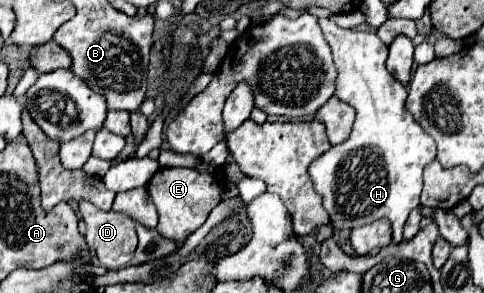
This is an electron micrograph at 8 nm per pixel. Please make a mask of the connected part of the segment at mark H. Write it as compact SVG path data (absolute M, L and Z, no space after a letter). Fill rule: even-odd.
M321 20L319 24L331 46L337 68L335 96L351 104L357 118L345 142L331 146L321 158L315 158L309 164L309 176L317 194L323 198L329 222L337 230L353 230L379 218L387 218L393 226L393 242L401 242L409 212L421 204L421 172L437 156L435 142L405 110L409 90L407 86L401 86L385 66L387 44L369 30L345 30L329 20Z

